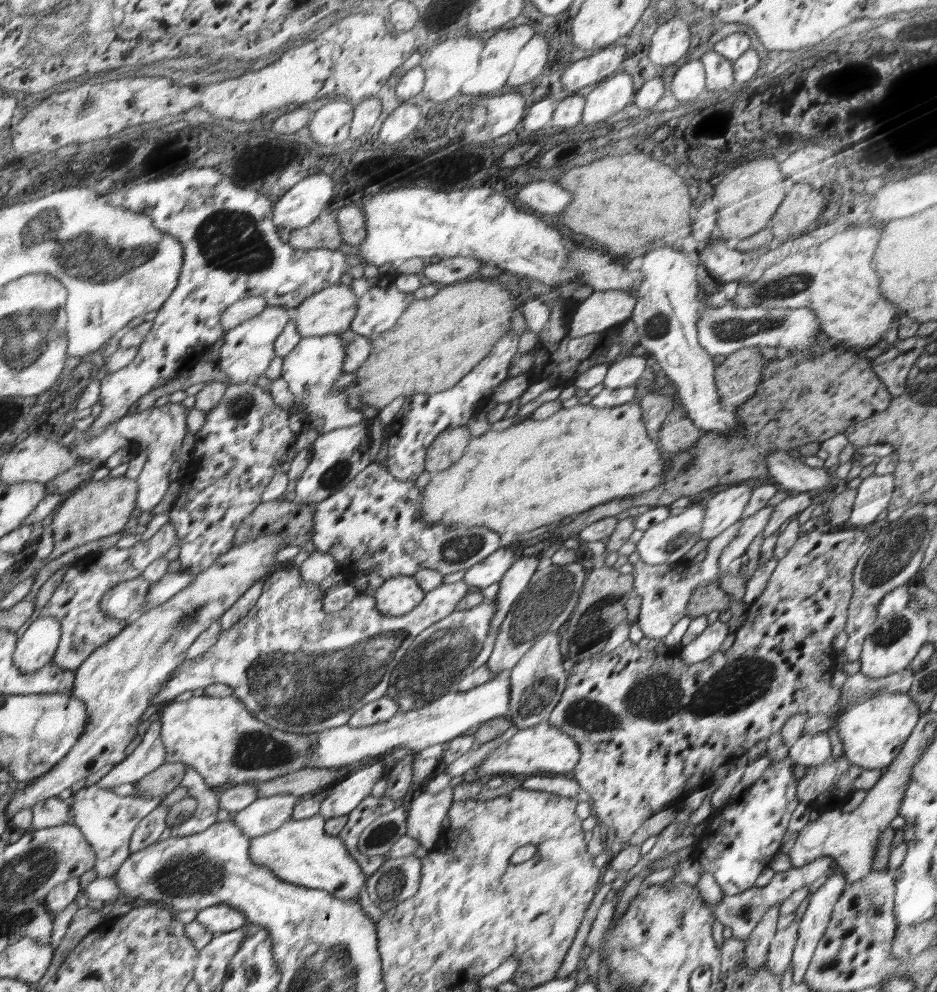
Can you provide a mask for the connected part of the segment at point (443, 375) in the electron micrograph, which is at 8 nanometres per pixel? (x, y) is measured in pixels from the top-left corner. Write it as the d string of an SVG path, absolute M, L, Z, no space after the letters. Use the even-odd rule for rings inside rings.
M482 279L447 285L435 296L414 300L390 330L371 338L372 355L354 372L360 380L360 386L355 390L360 394L360 401L381 411L398 396L409 397L416 393L427 396L452 389L473 371L482 358L488 356L494 344L510 330L510 318L516 310L520 310L520 302L516 304L508 290L496 281L482 282Z

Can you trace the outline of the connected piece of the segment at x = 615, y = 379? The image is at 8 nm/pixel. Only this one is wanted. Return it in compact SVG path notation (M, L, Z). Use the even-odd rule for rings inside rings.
M628 355L607 369L603 384L605 389L616 390L635 383L642 377L650 362L643 356Z

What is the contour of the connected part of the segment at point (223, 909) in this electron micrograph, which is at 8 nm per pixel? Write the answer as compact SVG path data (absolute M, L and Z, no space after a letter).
M218 904L218 906L205 908L199 911L197 919L216 935L238 930L247 923L246 916L230 904Z

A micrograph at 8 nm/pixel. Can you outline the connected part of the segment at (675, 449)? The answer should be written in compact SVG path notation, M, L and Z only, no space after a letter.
M670 412L670 416L664 420L657 436L658 443L662 445L662 450L677 454L682 450L688 450L692 444L696 444L700 436L706 434L706 431L696 428L692 421L688 418L680 418L678 414Z

